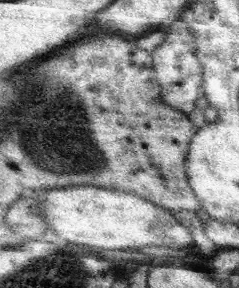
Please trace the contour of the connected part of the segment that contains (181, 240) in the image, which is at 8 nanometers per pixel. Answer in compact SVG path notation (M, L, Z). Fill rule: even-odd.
M78 185L66 188L49 189L39 204L41 212L46 212L52 228L59 236L68 238L74 245L94 246L100 252L112 250L136 250L144 246L166 246L166 248L182 249L193 245L192 235L168 209L142 198L139 194L121 190L112 190L100 185Z

